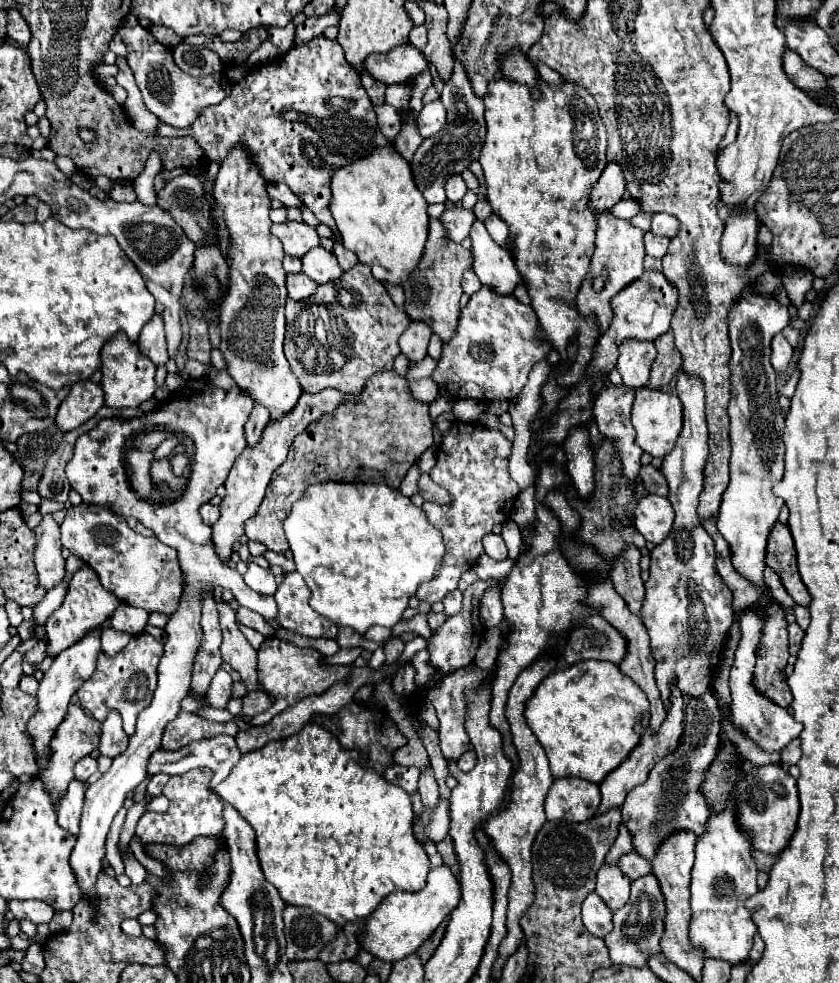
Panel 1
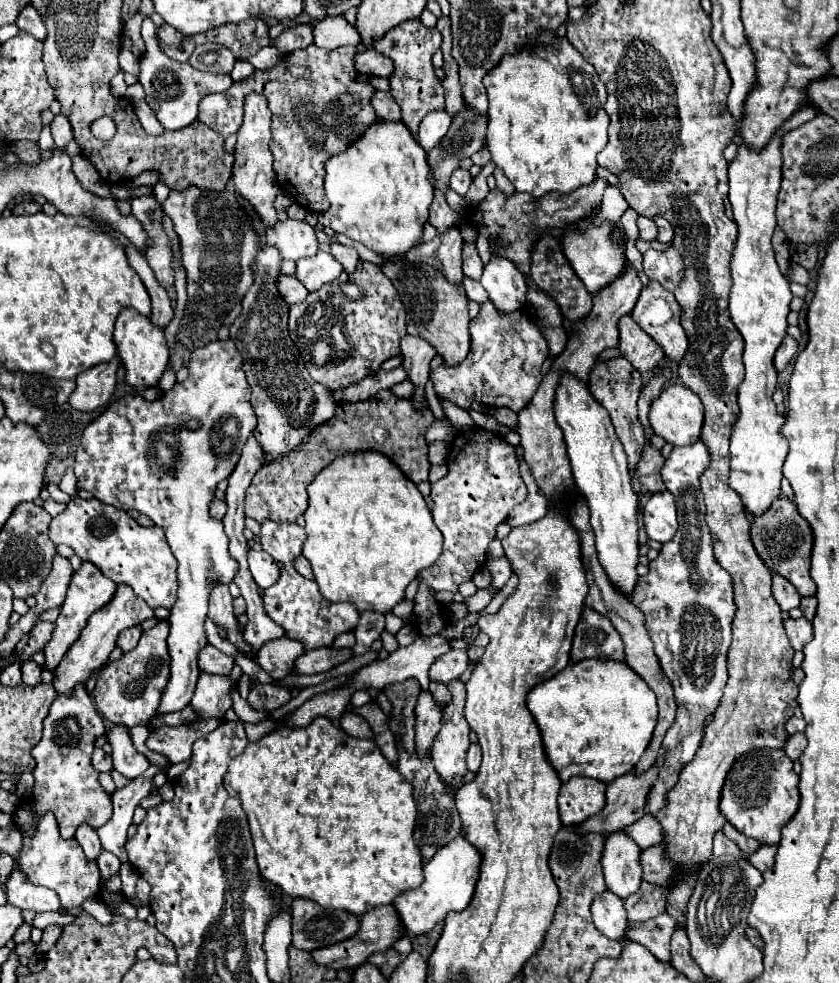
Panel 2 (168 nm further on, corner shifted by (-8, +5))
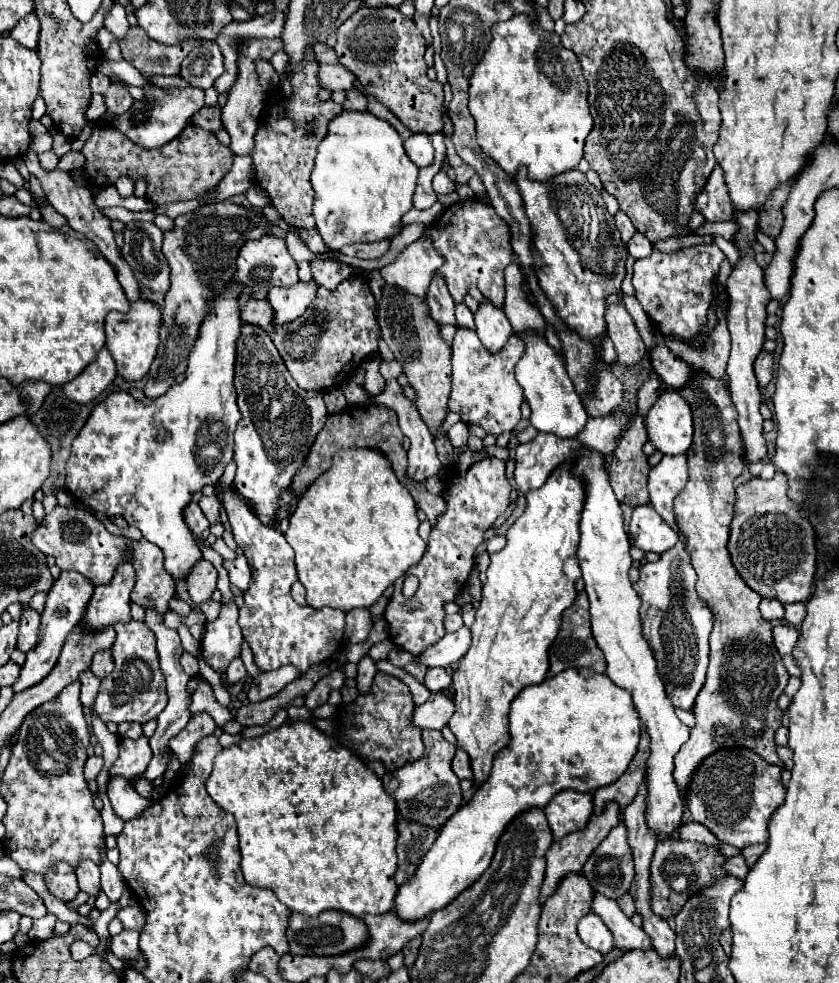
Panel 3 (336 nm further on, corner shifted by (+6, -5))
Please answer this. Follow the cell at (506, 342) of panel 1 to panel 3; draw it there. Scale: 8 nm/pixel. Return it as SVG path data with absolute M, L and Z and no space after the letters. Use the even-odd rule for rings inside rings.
M458 326L456 336L452 340L452 392L448 398L448 410L460 414L464 422L470 426L482 426L488 434L500 436L504 432L512 432L514 426L520 422L520 404L524 400L522 388L514 376L514 368L524 356L526 348L524 342L512 334L506 346L492 354L480 342L476 330Z

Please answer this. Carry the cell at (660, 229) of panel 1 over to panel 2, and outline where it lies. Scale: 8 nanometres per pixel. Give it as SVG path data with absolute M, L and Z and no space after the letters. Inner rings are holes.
M656 216L654 222L656 222L656 226L658 226L658 236L656 236L656 240L658 240L658 242L672 242L674 230L672 230L672 226L668 224L668 220L664 220L662 216Z

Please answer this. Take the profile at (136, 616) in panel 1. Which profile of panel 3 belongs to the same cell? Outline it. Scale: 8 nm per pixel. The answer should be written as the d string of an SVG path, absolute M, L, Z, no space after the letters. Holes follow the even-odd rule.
M112 648L108 650L100 650L94 654L92 658L92 666L90 670L98 676L98 678L106 678L112 670L114 670L114 658L112 658Z

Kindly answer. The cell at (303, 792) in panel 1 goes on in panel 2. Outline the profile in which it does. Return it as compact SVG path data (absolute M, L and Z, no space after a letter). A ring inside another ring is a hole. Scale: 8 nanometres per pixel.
M316 716L308 726L304 728L278 728L258 742L250 742L246 750L236 756L224 774L224 788L228 790L230 796L236 796L242 800L242 808L248 816L252 840L254 840L254 850L256 850L256 862L260 868L260 874L276 884L284 894L292 898L308 898L318 902L322 908L334 908L334 910L346 910L350 914L362 916L370 908L392 904L392 900L406 890L418 888L422 884L424 874L422 874L422 854L418 846L414 844L414 822L416 822L416 800L412 796L412 784L404 780L404 776L388 764L388 760L382 756L380 748L376 746L374 740L360 740L354 736L348 736L338 724L334 724L330 718Z

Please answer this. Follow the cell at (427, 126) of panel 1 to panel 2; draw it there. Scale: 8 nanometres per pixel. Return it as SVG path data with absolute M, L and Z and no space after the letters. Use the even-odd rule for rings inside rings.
M430 112L426 116L426 120L420 122L420 130L418 130L418 142L420 146L428 152L430 148L436 148L442 140L442 136L446 136L448 128L450 128L450 116L446 112Z

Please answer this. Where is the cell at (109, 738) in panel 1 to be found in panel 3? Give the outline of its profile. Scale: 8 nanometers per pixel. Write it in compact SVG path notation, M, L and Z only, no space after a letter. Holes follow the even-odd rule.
M112 776L112 780L108 782L108 798L114 812L124 820L134 818L134 814L140 814L140 810L144 810L144 806L150 806L150 800L142 798L122 776Z

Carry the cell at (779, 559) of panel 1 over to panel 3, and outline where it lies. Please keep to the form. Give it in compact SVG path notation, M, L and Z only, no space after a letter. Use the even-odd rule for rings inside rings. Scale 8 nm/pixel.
M776 474L770 482L752 478L738 486L728 552L738 574L754 592L766 598L776 598L782 604L792 604L810 598L818 552L814 528L808 518L792 506L786 490L788 484L784 482L784 474Z

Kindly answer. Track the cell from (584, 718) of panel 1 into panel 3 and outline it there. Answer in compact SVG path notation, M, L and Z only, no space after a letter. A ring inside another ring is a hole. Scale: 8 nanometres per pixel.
M568 668L540 684L524 688L518 694L510 706L510 736L512 740L508 748L494 758L492 774L484 788L474 792L472 800L462 804L460 810L440 828L438 842L426 852L414 876L400 886L394 912L404 922L416 922L434 914L436 910L444 910L448 902L472 886L476 878L480 878L480 874L490 866L500 832L506 830L508 822L512 822L520 810L544 808L560 790L572 788L578 792L594 792L616 782L636 754L640 718L634 708L632 694L616 686L606 674L598 674L588 668Z

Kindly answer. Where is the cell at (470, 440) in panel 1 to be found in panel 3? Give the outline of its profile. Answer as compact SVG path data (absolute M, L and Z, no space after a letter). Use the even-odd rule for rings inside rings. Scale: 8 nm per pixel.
M482 458L474 462L468 472L460 474L456 466L448 466L450 476L446 490L442 492L446 500L446 512L436 518L436 524L432 526L428 548L422 556L422 560L408 570L408 574L414 574L420 580L420 586L408 602L404 602L402 596L402 576L394 582L394 596L390 604L386 606L384 618L390 626L390 638L396 646L404 648L410 654L420 654L430 644L438 642L444 632L444 602L452 602L454 596L460 592L460 588L466 584L468 574L474 566L474 552L482 544L484 532L496 522L498 516L502 516L510 504L510 482L504 474L504 462L496 458Z

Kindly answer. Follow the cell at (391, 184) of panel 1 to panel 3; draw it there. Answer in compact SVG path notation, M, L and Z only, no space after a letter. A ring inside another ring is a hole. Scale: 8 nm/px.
M346 110L336 116L328 126L326 138L318 146L312 170L314 218L328 250L338 252L344 244L392 240L394 236L398 236L402 232L402 216L412 208L416 176L418 168L406 156L400 134L388 122L376 118L372 112Z

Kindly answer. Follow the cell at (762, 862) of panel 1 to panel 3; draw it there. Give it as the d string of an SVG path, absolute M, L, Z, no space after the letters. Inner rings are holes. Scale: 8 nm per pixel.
M688 820L680 830L678 830L680 840L692 840L692 842L700 842L706 846L720 846L720 840L702 824Z

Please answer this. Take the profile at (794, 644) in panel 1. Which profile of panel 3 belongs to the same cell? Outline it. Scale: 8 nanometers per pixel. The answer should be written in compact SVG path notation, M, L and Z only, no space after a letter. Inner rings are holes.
M776 626L776 628L772 628L776 650L782 656L784 668L788 670L790 676L800 676L800 670L796 670L794 658L792 658L792 650L794 650L794 646L798 642L798 634L800 632L796 628L792 628L792 626Z

